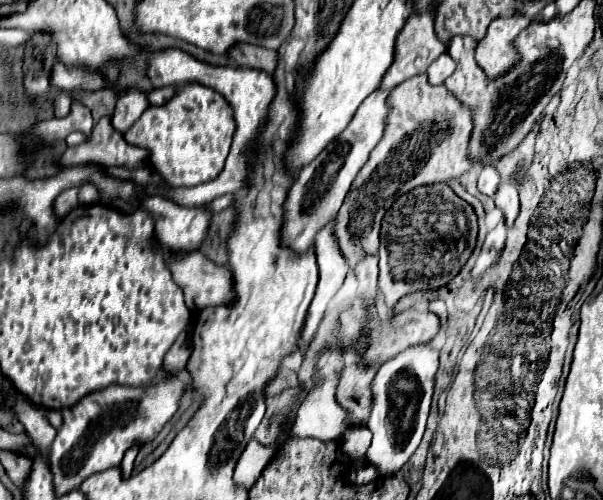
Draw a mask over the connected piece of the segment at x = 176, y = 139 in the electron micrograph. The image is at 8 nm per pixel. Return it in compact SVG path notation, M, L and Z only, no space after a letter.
M184 83L176 89L174 97L164 105L148 105L142 117L124 133L124 139L138 147L150 149L152 167L172 185L172 187L194 187L218 177L224 169L224 161L228 157L232 135L236 131L236 123L232 123L232 107L224 103L224 95L216 95L216 91L208 87L200 87L200 83Z

